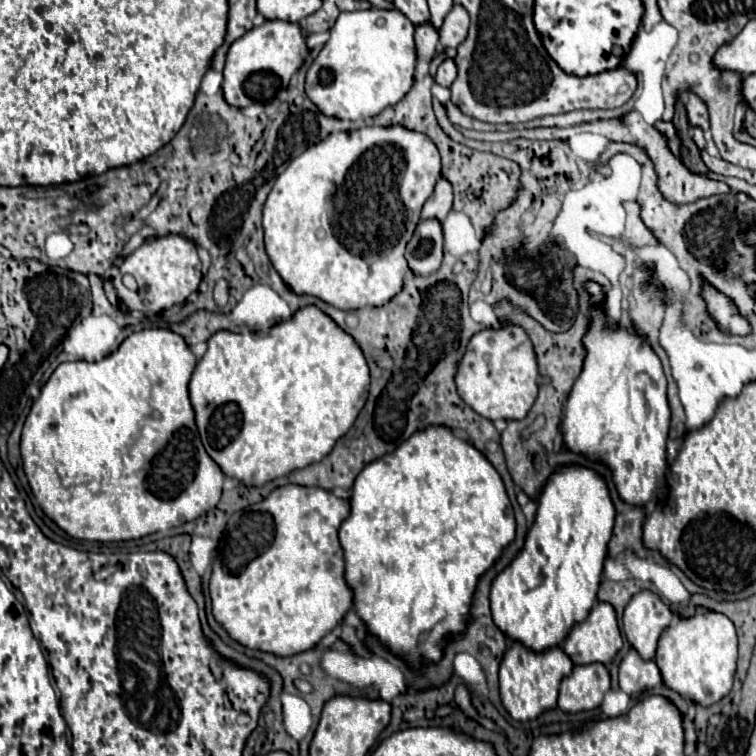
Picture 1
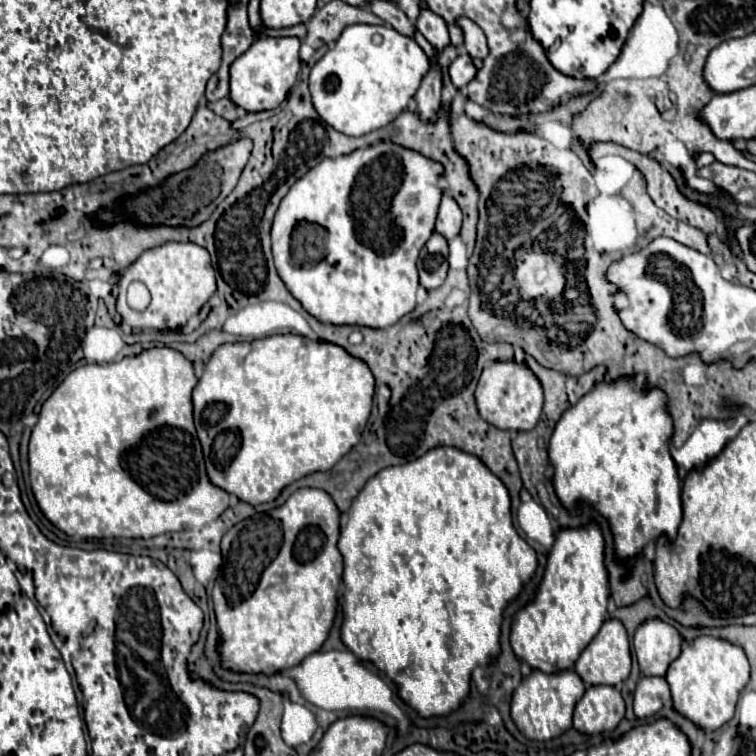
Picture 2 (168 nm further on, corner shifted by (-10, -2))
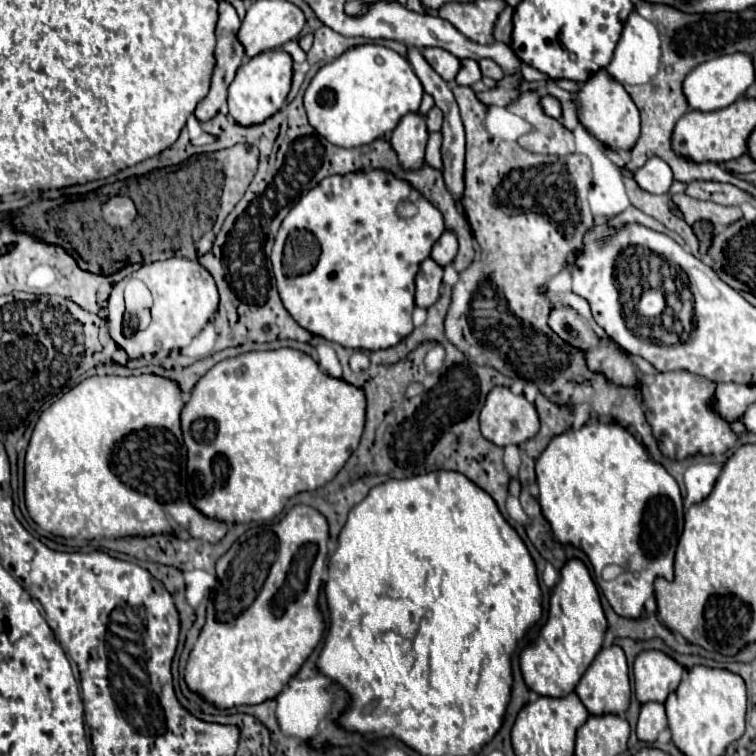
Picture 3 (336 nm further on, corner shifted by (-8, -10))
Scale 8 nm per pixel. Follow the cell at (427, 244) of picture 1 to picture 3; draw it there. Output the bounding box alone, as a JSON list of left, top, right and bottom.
[416,258,442,308]

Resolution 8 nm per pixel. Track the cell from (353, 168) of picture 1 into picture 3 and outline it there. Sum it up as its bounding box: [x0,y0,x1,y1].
[272,170,444,350]

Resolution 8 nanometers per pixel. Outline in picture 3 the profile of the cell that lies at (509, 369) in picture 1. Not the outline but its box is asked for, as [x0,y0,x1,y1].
[480,386,540,446]

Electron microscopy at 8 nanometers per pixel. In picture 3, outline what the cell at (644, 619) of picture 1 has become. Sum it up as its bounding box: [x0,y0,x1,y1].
[634,650,684,704]

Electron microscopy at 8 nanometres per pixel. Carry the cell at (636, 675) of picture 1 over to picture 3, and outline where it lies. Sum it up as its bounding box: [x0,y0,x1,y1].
[636,702,668,742]

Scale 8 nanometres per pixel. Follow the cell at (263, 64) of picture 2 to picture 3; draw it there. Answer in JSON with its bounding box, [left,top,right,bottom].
[228,50,292,126]

